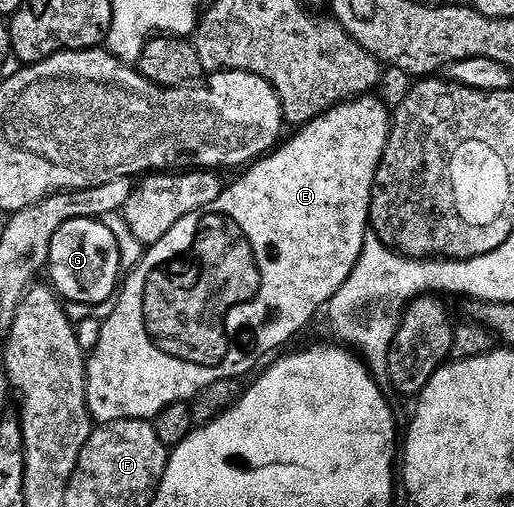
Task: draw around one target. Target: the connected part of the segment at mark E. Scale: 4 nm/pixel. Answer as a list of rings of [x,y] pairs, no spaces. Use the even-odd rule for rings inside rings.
[[[363,95],[353,101],[346,101],[335,109],[329,109],[327,113],[321,113],[315,121],[301,126],[291,141],[283,140],[273,151],[253,162],[235,185],[227,184],[216,203],[208,203],[197,220],[195,215],[184,215],[184,219],[180,219],[180,223],[176,223],[176,227],[172,227],[164,239],[145,250],[142,261],[125,278],[113,302],[115,305],[110,318],[102,321],[99,345],[89,354],[86,363],[86,394],[90,416],[95,422],[107,425],[123,419],[153,419],[160,411],[164,411],[164,407],[174,405],[177,401],[189,402],[200,391],[204,391],[204,387],[212,387],[212,383],[220,379],[245,378],[245,373],[252,372],[273,349],[288,344],[318,312],[321,314],[327,308],[360,259],[370,229],[370,200],[374,180],[384,155],[384,147],[390,138],[392,124],[391,110],[386,110],[385,103],[374,96],[378,95]]]

